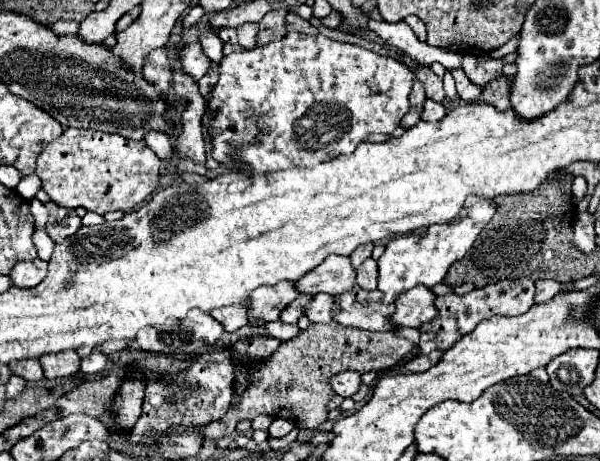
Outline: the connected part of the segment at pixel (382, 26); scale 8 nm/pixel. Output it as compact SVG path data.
M369 21L369 29L373 33L377 33L387 45L399 49L401 53L405 53L407 57L431 65L431 63L441 63L447 69L455 69L461 67L461 55L457 55L455 51L447 51L447 49L435 49L427 43L421 43L413 33L411 27L407 27L405 23L387 23L387 21Z

